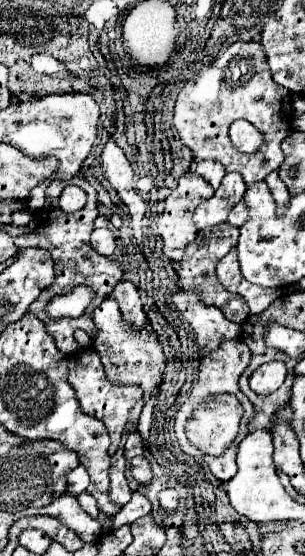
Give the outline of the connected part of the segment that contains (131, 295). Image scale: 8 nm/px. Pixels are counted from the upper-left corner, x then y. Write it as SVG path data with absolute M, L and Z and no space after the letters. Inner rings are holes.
M122 280L114 286L114 290L108 294L108 298L114 298L120 306L120 314L122 318L136 326L136 328L144 328L146 326L146 314L142 310L142 304L140 304L140 296L138 296L138 290L136 286L130 282L130 280Z

